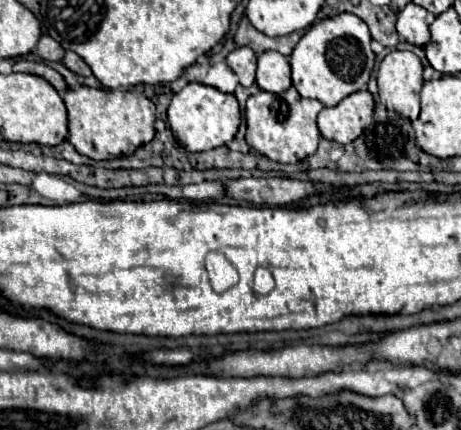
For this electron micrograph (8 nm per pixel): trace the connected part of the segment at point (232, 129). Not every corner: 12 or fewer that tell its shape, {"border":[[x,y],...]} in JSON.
{"border":[[187,83],[167,109],[191,153],[229,143],[241,123],[235,95]]}

